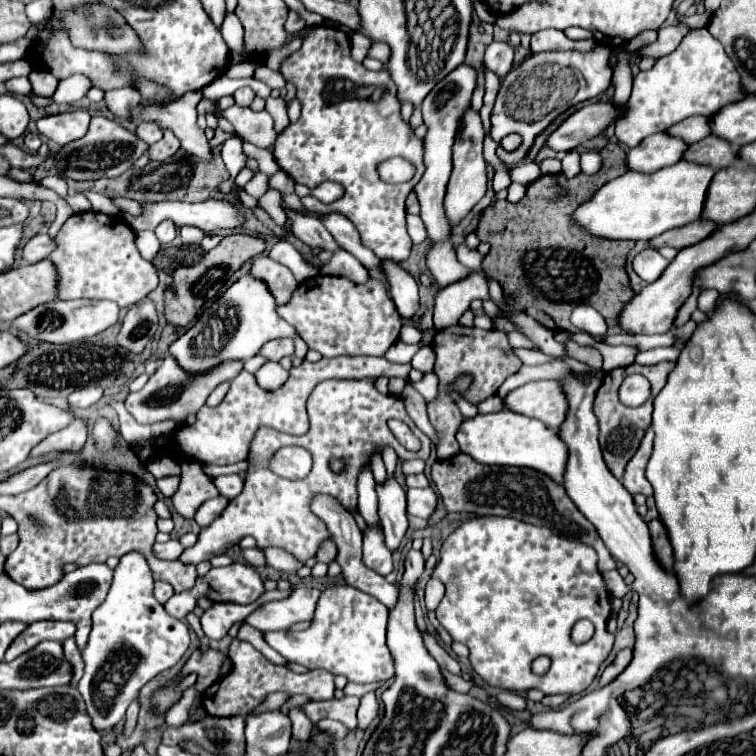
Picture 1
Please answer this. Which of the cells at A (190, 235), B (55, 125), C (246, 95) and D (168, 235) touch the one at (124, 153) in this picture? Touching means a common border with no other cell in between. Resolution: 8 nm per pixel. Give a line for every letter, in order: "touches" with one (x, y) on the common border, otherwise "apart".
A: apart
B: touches (82, 135)
C: apart
D: apart

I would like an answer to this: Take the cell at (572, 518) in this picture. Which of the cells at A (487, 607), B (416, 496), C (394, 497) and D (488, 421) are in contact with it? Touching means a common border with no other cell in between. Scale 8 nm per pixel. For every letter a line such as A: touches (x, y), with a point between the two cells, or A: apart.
A: touches (548, 528)
B: touches (436, 494)
C: apart
D: touches (512, 465)

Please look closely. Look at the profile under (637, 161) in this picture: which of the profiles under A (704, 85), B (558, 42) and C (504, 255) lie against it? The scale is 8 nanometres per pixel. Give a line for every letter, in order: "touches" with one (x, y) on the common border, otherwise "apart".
A: touches (645, 138)
B: apart
C: touches (625, 160)

